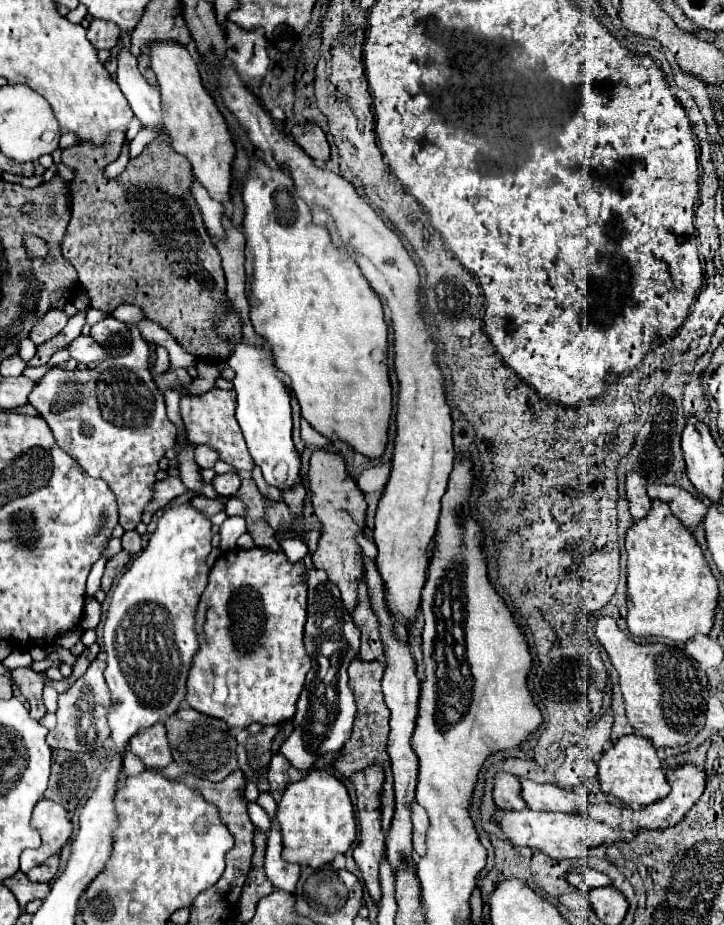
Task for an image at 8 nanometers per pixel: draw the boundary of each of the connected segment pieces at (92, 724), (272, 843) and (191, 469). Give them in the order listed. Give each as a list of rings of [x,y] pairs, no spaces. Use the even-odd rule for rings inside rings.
[[[93,660],[89,670],[63,694],[59,694],[59,708],[57,708],[57,726],[49,732],[47,742],[53,748],[63,748],[69,752],[95,752],[103,748],[103,742],[109,738],[107,726],[107,706],[111,702],[105,678],[103,678],[105,662]]]
[[[273,822],[271,832],[267,834],[267,854],[265,854],[265,874],[269,882],[275,888],[281,888],[285,892],[293,892],[299,880],[299,864],[289,864],[281,858],[281,834],[279,834],[279,824]]]
[[[175,444],[175,450],[177,450],[177,458],[179,458],[179,470],[181,470],[181,480],[183,484],[191,490],[191,492],[197,492],[201,496],[207,496],[211,500],[219,500],[219,494],[215,494],[213,486],[211,484],[205,484],[201,474],[199,474],[199,468],[195,466],[195,462],[191,462],[191,450],[193,446],[187,444],[185,448],[179,448]]]

